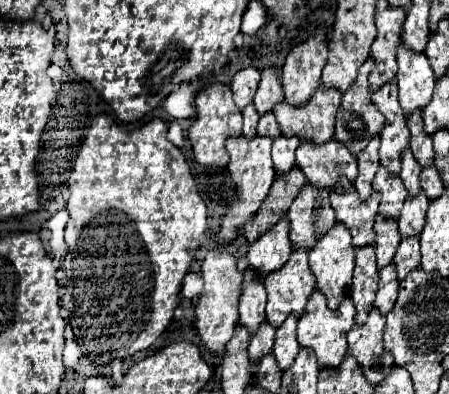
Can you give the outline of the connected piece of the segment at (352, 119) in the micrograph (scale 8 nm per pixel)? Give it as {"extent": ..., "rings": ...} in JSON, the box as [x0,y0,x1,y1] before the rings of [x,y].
{"extent":[335,58,385,154],"rings":[[[369,58],[361,68],[355,84],[343,94],[343,102],[337,110],[335,138],[345,144],[351,154],[359,154],[369,144],[369,138],[381,134],[385,126],[383,114],[375,108],[369,94],[367,76],[373,70],[373,58]]]}

